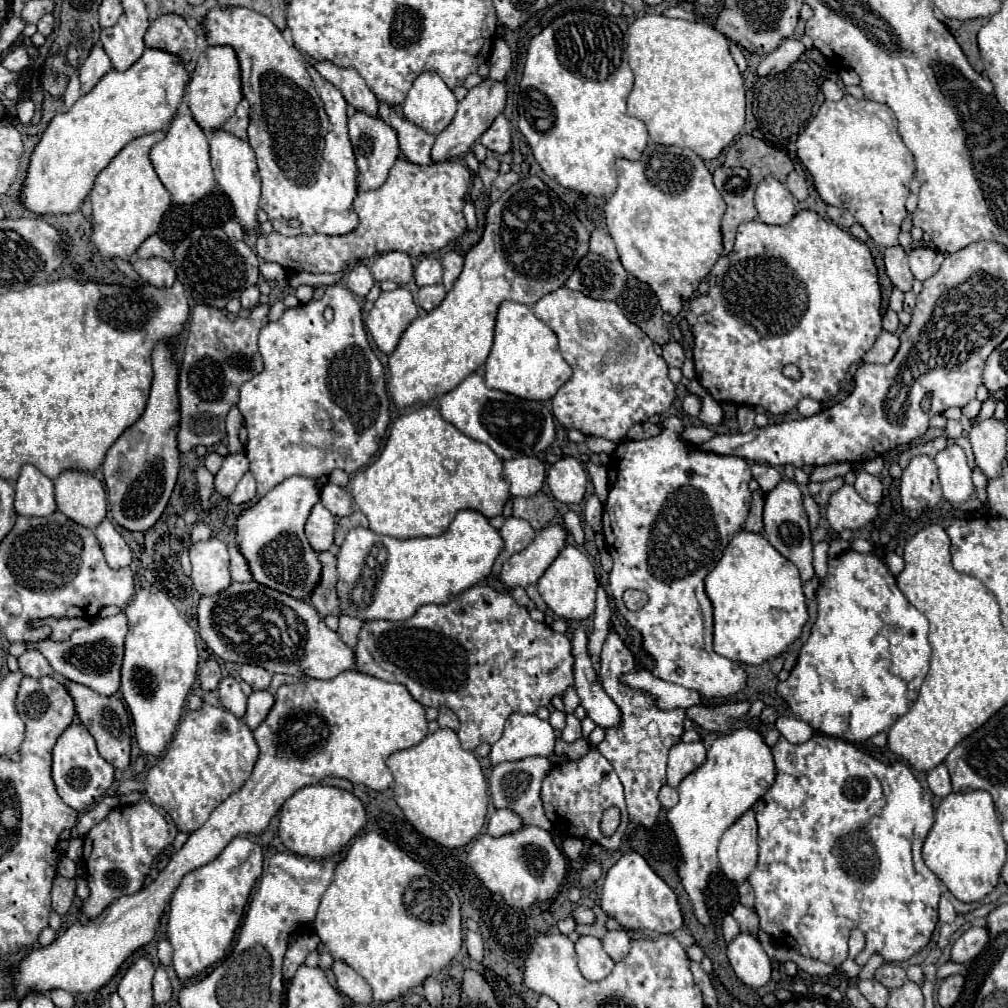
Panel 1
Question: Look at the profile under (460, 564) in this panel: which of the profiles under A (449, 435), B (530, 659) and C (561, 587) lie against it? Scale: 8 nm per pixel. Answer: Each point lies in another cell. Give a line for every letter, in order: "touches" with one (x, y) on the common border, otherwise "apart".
A: touches (429, 535)
B: touches (425, 605)
C: apart

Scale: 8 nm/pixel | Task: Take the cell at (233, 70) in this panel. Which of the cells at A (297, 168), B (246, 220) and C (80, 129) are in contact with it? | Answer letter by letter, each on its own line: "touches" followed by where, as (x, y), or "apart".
A: touches (238, 62)
B: touches (215, 129)
C: touches (188, 80)

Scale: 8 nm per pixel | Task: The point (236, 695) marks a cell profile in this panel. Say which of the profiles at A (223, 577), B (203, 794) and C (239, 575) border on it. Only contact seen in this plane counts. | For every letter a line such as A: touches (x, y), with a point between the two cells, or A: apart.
A: apart
B: touches (230, 712)
C: apart

